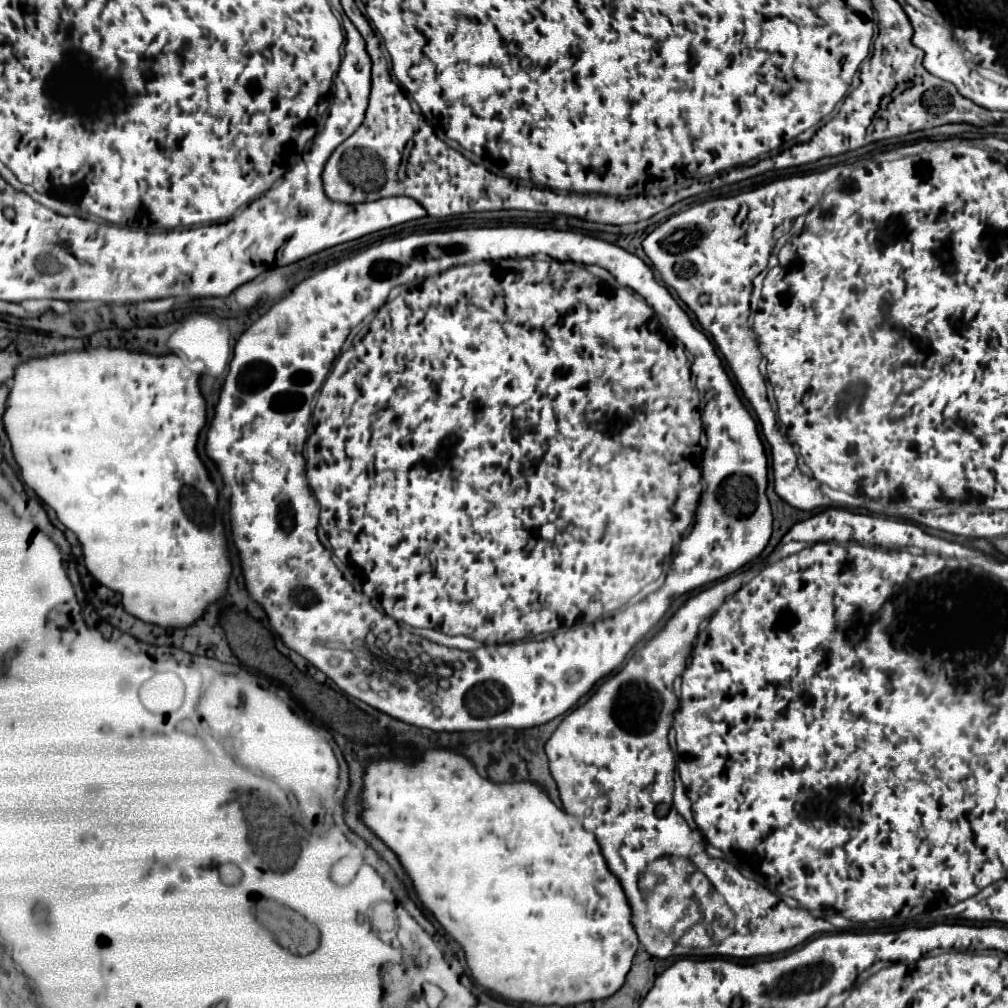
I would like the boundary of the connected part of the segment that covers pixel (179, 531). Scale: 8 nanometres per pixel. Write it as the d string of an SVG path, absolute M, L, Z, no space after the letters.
M98 346L68 350L60 354L48 354L44 358L30 358L16 366L14 386L8 394L8 406L4 410L4 428L12 444L12 454L20 466L22 480L28 488L36 492L48 506L54 508L58 520L70 528L82 542L84 560L88 572L106 588L122 596L122 606L128 614L140 618L146 624L156 624L160 628L188 628L200 620L206 608L228 594L228 582L232 574L230 564L230 546L226 538L226 528L220 516L216 516L218 488L212 482L198 450L198 434L206 426L206 398L200 390L200 374L192 372L188 366L176 358L176 354L146 354L126 348Z

